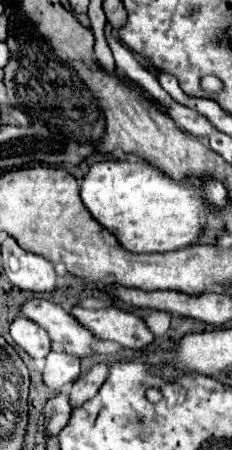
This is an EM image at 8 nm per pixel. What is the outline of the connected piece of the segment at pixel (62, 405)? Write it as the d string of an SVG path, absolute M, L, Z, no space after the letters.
M60 392L54 398L50 398L44 406L42 412L42 424L44 424L44 432L46 434L58 434L70 420L72 414L72 406L68 402L68 394Z

